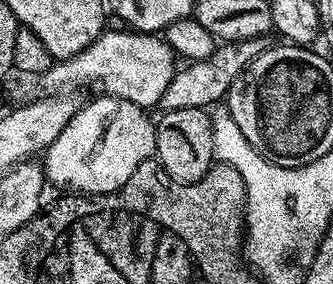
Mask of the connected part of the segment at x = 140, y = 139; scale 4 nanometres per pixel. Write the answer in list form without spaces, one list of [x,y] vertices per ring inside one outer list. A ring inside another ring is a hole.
[[[97,95],[94,101],[86,100],[81,109],[63,127],[59,139],[51,143],[43,154],[45,180],[61,191],[72,191],[77,195],[116,193],[135,175],[139,163],[150,160],[156,154],[154,118],[127,99],[108,95]],[[123,129],[129,134],[124,141]]]

